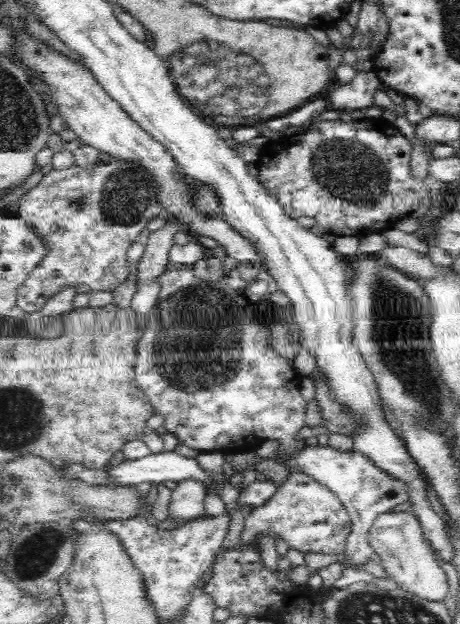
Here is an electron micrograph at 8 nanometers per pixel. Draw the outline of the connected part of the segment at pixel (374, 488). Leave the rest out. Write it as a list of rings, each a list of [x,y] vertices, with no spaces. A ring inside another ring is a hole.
[[[304,446],[298,452],[280,452],[274,454],[275,460],[290,473],[299,472],[311,476],[318,484],[325,486],[337,496],[338,501],[344,506],[352,523],[352,532],[346,541],[344,555],[351,562],[365,564],[373,550],[370,548],[367,534],[374,520],[383,513],[393,511],[396,506],[408,501],[407,488],[402,482],[397,482],[392,475],[385,474],[380,467],[374,466],[372,459],[362,455],[360,452],[339,452],[329,446],[322,447]]]

